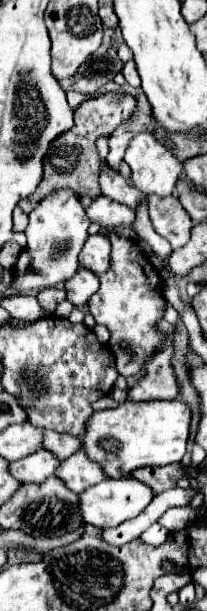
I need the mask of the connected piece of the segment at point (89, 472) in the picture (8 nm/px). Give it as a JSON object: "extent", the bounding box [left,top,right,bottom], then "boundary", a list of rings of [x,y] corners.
{"extent":[56,450,104,494],"boundary":[[[78,450],[74,456],[60,462],[56,476],[62,478],[70,490],[80,494],[82,490],[104,480],[104,470],[98,462],[92,462],[84,450]]]}

